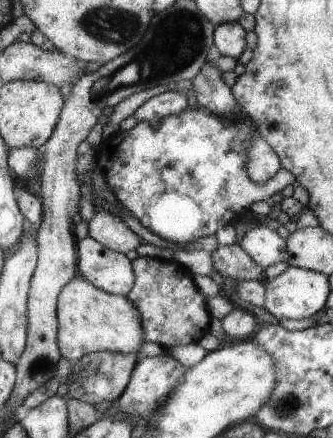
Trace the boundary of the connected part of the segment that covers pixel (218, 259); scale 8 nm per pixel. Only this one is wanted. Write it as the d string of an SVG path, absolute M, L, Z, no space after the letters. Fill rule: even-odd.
M239 244L219 246L213 253L215 270L222 278L258 278L265 269L248 255Z

